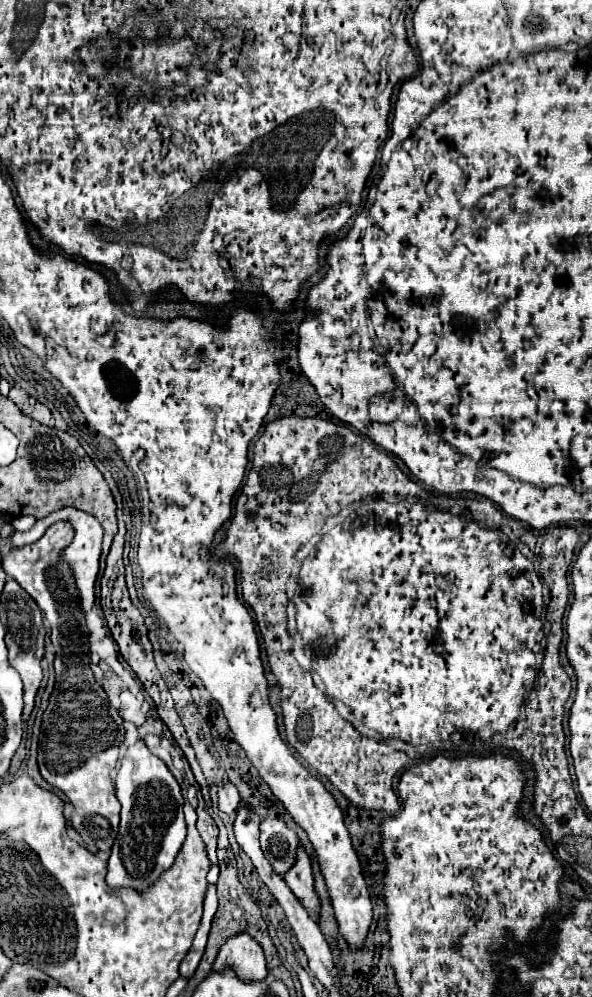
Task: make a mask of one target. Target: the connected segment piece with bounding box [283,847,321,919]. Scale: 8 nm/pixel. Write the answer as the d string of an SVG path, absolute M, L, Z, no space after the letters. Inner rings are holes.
M299 847L299 851L297 851L297 863L293 865L293 869L289 873L285 873L283 879L289 885L289 889L295 893L295 897L301 901L301 905L311 913L311 917L317 919L321 915L321 901L315 893L311 861L309 861L307 853L303 851L303 847Z

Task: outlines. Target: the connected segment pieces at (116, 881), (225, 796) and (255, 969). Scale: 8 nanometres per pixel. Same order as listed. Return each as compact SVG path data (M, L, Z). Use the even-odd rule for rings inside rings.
M143 741L127 747L125 757L117 773L117 799L121 803L121 825L109 857L109 887L133 887L147 889L155 879L173 865L177 853L185 841L187 825L183 819L183 795L181 787L167 769L167 765L155 757Z
M227 783L219 789L219 809L227 815L235 815L237 809L241 805L241 797L239 797L239 791L233 783Z
M239 933L221 945L213 969L225 969L231 965L243 981L261 981L267 977L265 955L259 941L253 941L247 933Z

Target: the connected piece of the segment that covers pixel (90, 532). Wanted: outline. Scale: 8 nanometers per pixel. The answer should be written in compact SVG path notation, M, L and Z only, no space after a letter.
M63 507L59 511L54 511L47 517L37 520L37 523L30 530L25 532L15 531L9 547L31 545L31 543L39 541L51 525L57 523L57 521L67 521L67 519L73 523L75 537L73 537L73 543L63 551L63 559L73 567L75 581L77 581L77 591L79 591L79 599L81 599L79 605L85 613L89 613L93 603L95 603L95 581L97 581L97 573L99 573L99 555L101 555L101 539L103 539L101 523L93 515L89 515L85 511L79 511L79 509L73 509L73 507Z

